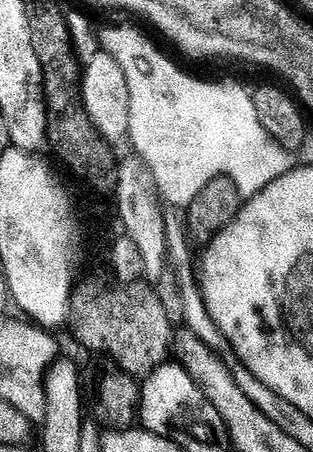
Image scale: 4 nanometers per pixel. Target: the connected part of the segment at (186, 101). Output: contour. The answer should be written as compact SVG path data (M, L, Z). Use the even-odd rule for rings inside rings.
M108 28L105 32L99 33L98 44L103 51L110 54L110 58L114 58L114 62L118 62L118 66L122 66L122 74L126 74L126 82L130 86L130 134L128 135L130 148L133 148L144 159L143 167L146 169L151 183L167 205L170 203L174 207L180 208L176 210L187 209L188 205L198 198L198 194L202 194L202 190L206 190L206 186L210 186L212 182L222 178L232 180L241 197L251 198L266 186L270 186L270 182L274 182L292 171L294 167L293 153L287 152L282 146L278 146L278 142L274 142L274 138L270 138L270 134L264 129L258 118L258 110L252 101L253 93L251 91L247 92L246 89L239 88L236 84L211 84L208 80L195 80L194 77L187 76L174 61L167 60L136 28Z

